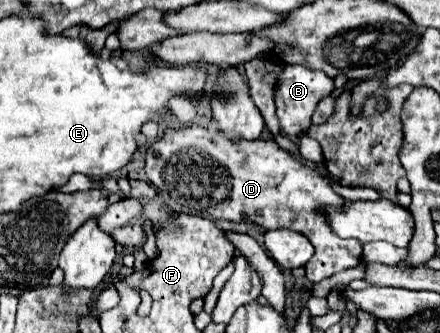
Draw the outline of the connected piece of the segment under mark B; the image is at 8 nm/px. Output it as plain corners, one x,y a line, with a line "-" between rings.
286,66
284,72
278,76
278,82
274,88
276,116
278,116
282,132
286,132
288,136
294,136
294,138
304,136
304,132
312,126
312,114
316,110
316,104
322,98
330,96
332,90
334,90
334,82
326,74
304,68
304,66

